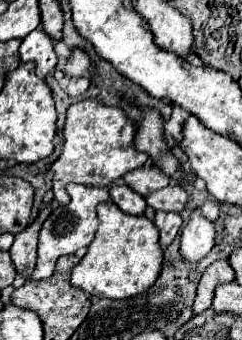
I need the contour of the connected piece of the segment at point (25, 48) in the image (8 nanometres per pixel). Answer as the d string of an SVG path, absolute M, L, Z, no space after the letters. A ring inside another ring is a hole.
M41 29L31 31L21 41L19 55L21 55L21 61L35 61L35 65L37 65L35 73L39 77L45 77L57 63L57 55L53 51L53 43L47 37L47 33L43 33Z

